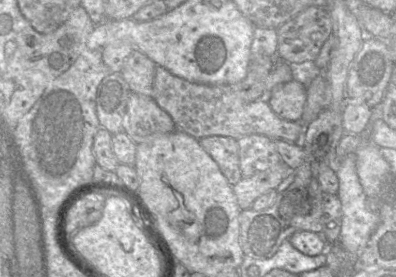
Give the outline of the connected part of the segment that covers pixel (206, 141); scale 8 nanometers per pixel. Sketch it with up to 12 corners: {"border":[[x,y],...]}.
{"border":[[225,136],[199,139],[231,186],[242,179],[239,145]]}

